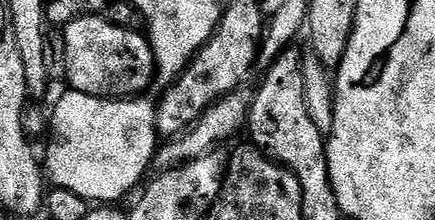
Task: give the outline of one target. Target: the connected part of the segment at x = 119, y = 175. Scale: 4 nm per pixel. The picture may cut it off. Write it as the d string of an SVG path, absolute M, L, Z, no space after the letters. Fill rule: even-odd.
M145 95L128 99L68 96L58 99L57 106L53 109L53 121L51 117L53 138L49 141L49 150L46 151L45 157L43 153L43 165L47 170L48 180L52 184L54 181L57 189L66 189L74 198L85 203L120 202L117 200L127 196L137 184L140 186L146 180L145 172L150 172L153 155L159 144L156 125L157 106L153 101L149 102L148 96Z

